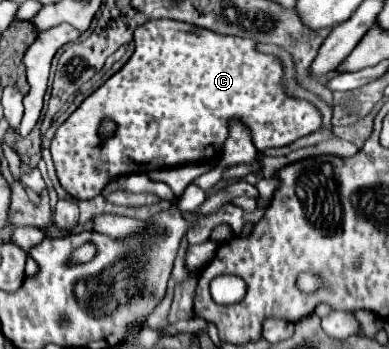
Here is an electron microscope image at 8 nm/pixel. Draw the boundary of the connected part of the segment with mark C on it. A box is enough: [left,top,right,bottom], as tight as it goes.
[50,19,320,199]

